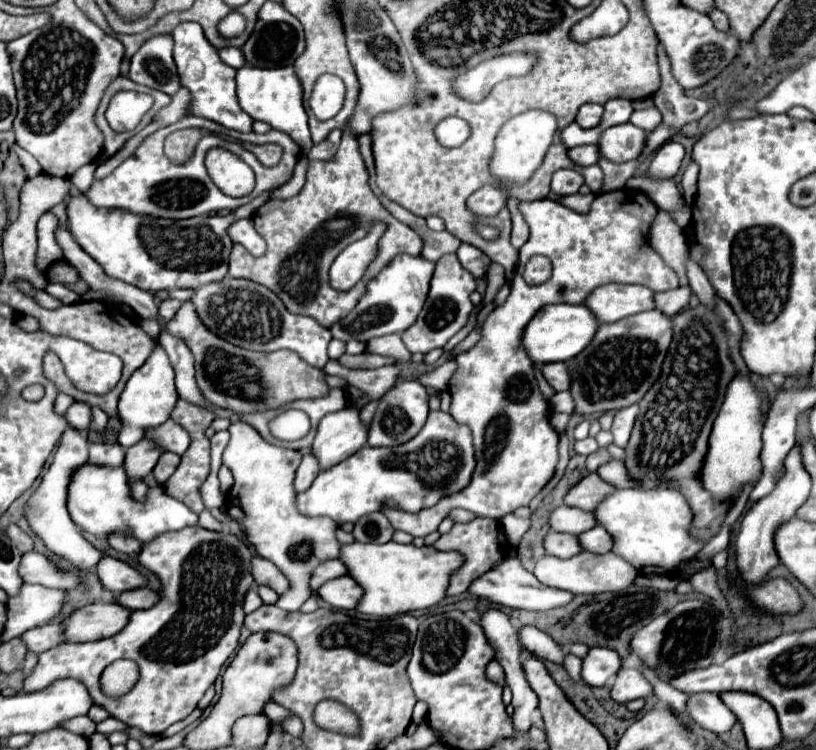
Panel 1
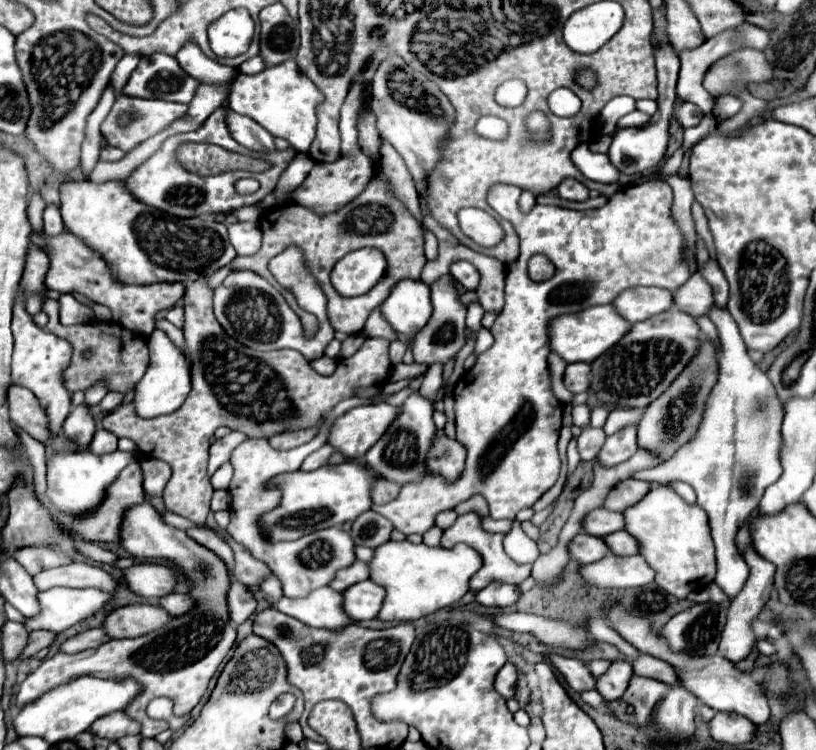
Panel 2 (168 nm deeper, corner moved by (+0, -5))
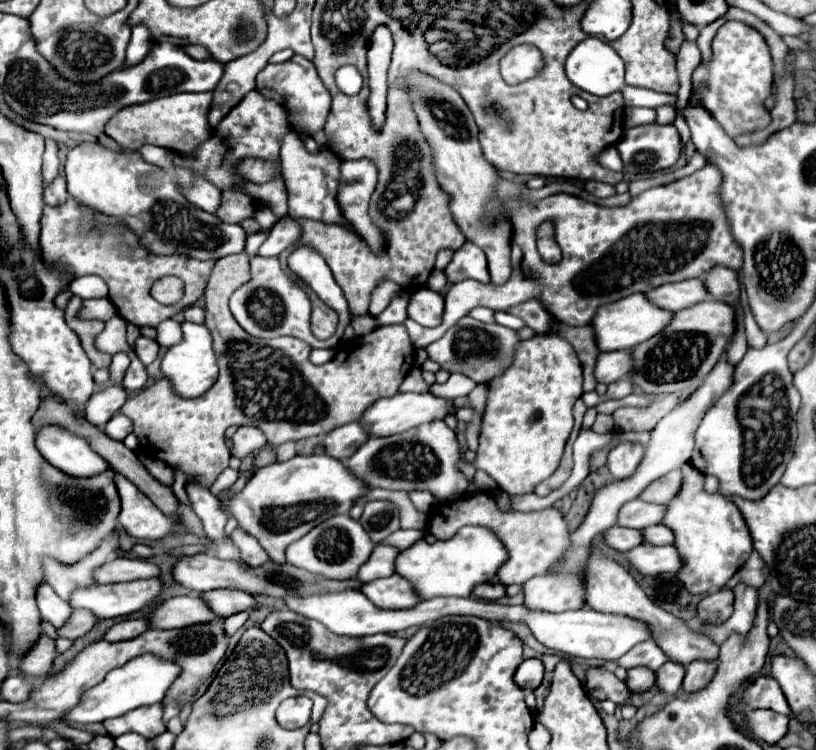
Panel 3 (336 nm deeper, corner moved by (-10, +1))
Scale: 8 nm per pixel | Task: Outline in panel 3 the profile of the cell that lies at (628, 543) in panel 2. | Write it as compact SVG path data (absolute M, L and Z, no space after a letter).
M657 524L657 526L651 526L651 528L645 528L643 530L643 542L655 544L655 546L673 544L673 532L667 526Z

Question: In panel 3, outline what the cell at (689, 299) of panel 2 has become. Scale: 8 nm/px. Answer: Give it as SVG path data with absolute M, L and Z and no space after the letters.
M713 266L705 274L705 288L711 296L715 296L719 302L725 304L735 304L739 300L741 288L739 288L739 278L735 270L729 270L725 266Z

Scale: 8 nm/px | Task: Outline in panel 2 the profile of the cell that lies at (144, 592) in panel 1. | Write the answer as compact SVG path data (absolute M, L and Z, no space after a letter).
M177 592L161 598L159 604L161 604L161 608L169 610L169 614L173 614L173 616L181 616L181 614L193 610L193 606L195 606L195 602L189 594L177 594Z

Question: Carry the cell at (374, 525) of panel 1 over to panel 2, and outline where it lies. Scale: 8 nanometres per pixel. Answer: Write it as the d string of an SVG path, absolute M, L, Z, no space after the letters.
M367 510L353 520L351 538L357 546L377 548L377 546L389 542L391 530L393 530L393 524L385 516L377 514L373 510Z

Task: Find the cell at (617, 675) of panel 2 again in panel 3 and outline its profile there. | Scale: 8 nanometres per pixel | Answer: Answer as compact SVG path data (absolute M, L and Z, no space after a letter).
M631 668L631 670L627 670L625 684L631 692L645 692L653 686L653 682L655 682L653 670L649 670L649 668Z

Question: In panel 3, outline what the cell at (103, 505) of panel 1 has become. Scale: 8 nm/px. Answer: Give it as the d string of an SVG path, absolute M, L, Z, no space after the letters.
M43 426L37 432L41 456L67 476L87 478L109 470L109 464L89 448L89 444L71 432L55 426Z

